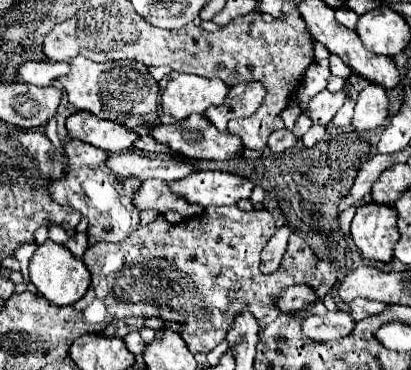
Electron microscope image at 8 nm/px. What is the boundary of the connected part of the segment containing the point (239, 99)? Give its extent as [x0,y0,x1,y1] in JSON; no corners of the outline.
[205,82,265,131]

